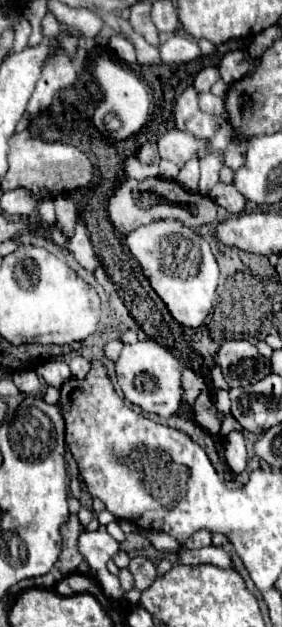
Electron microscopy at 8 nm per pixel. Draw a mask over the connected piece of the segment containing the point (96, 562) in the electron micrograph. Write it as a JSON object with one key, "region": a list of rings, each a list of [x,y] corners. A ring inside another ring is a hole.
{"region":[[[84,530],[80,534],[80,554],[90,564],[90,568],[96,572],[100,584],[104,584],[104,568],[106,562],[120,550],[120,544],[106,532],[88,532]]]}

